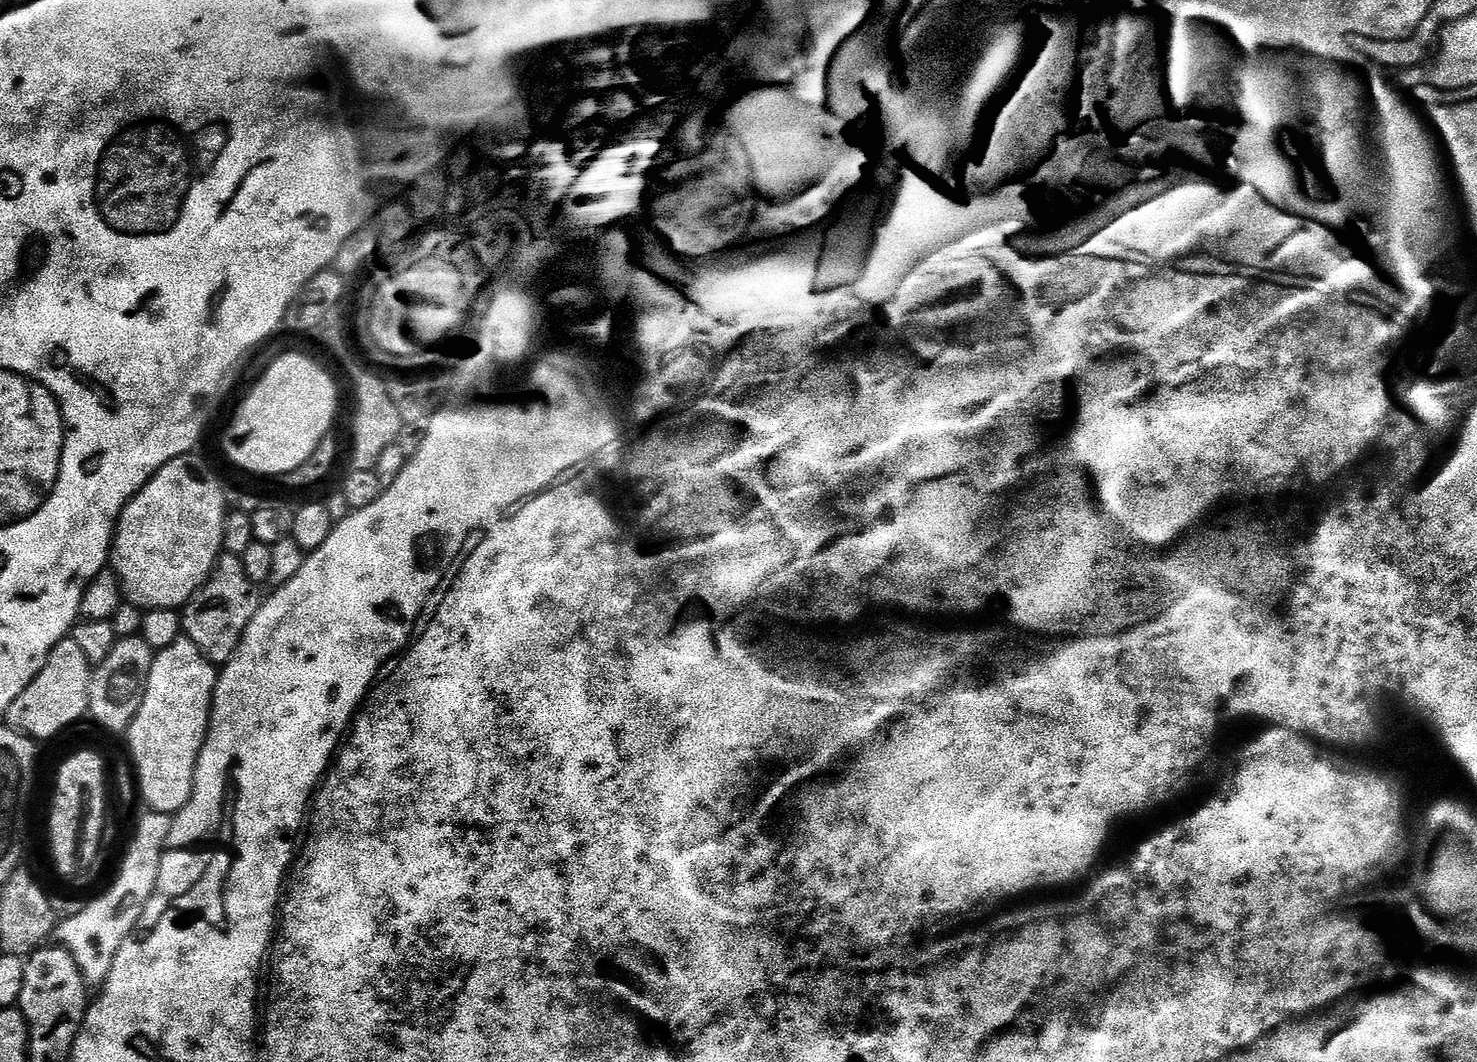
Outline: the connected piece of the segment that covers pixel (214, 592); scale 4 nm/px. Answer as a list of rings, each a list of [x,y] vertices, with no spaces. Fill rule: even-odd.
[[[221,555],[208,581],[182,609],[183,635],[200,648],[200,652],[210,663],[217,666],[227,664],[242,642],[246,626],[250,626],[254,614],[260,609],[262,596],[256,592],[259,592],[257,585],[246,578],[243,559]]]

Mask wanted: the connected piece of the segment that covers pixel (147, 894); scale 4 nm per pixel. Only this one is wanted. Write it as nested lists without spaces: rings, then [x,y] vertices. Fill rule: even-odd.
[[[166,812],[144,814],[136,825],[140,829],[139,835],[136,835],[136,844],[123,849],[128,861],[119,861],[116,881],[97,900],[88,900],[80,914],[66,917],[57,923],[55,943],[71,956],[85,984],[103,985],[110,974],[110,966],[114,966],[114,954],[118,954],[118,946],[126,942],[134,926],[139,924],[140,915],[144,912],[146,902],[150,902],[158,882],[158,870],[164,849],[168,846],[172,822],[173,817]]]

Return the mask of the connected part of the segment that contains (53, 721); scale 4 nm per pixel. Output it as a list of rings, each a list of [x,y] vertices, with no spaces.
[[[65,638],[50,650],[50,658],[46,658],[46,666],[38,670],[34,682],[10,702],[7,716],[16,728],[23,728],[35,736],[49,736],[57,728],[63,728],[68,721],[80,715],[84,708],[84,693],[87,688],[87,677],[94,670],[94,665],[86,658],[85,652],[70,638]]]

